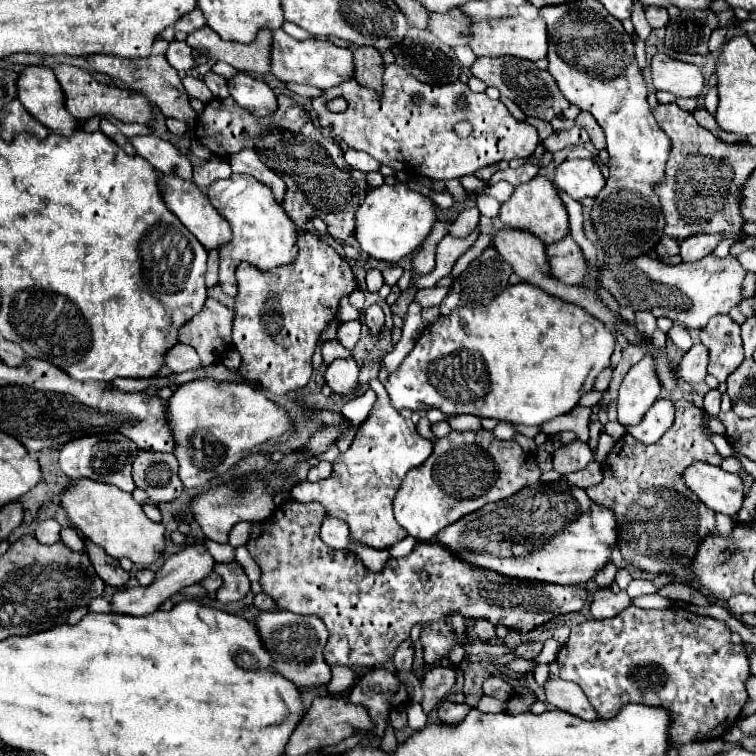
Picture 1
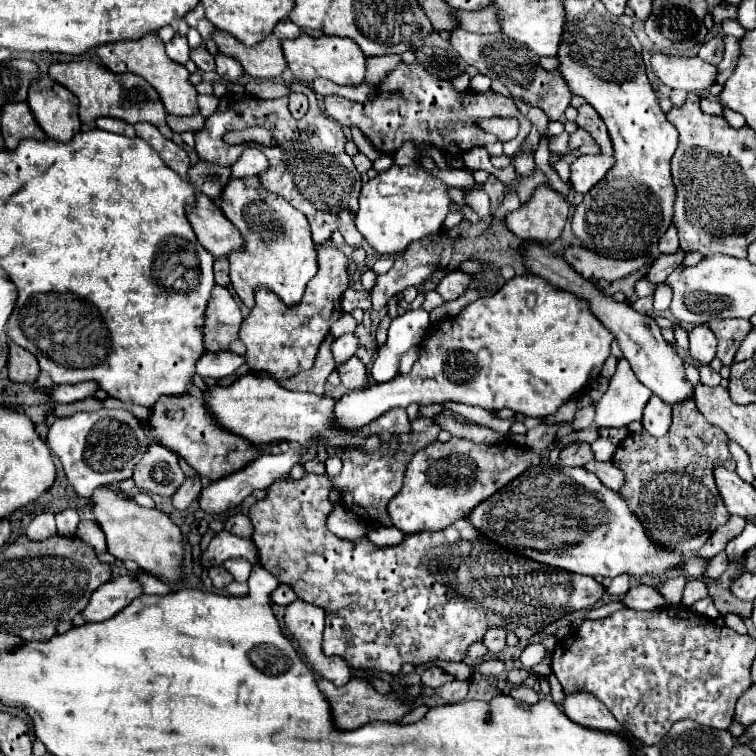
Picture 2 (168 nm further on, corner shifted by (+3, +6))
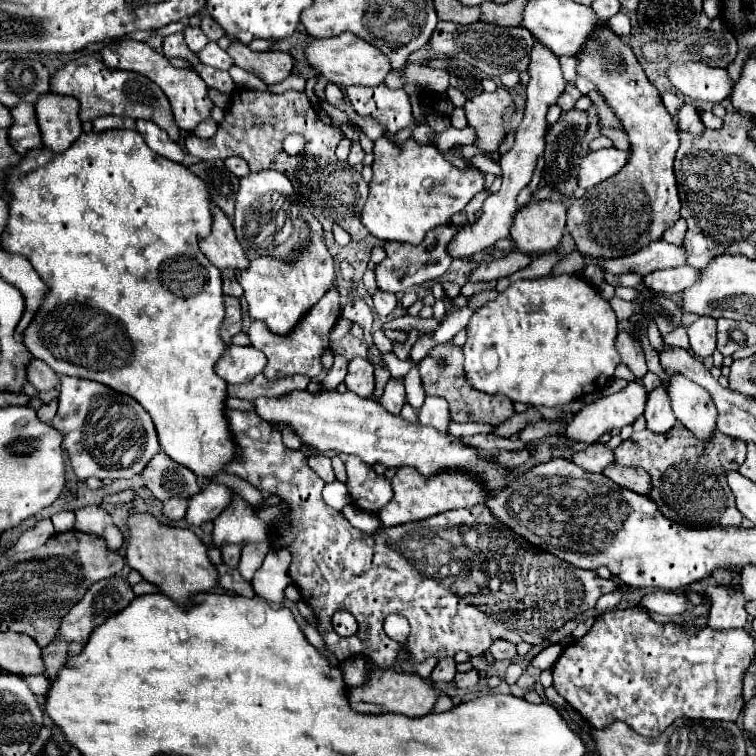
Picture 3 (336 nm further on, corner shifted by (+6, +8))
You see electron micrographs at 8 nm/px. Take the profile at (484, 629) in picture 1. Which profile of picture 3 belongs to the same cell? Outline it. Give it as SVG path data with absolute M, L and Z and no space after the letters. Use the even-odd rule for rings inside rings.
M496 641L492 643L490 647L490 653L496 661L506 661L506 659L514 659L518 653L516 653L516 645L508 643L508 641Z

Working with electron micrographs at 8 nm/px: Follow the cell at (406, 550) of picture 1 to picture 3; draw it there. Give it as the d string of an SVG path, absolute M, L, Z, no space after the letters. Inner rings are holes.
M346 505L346 509L342 509L342 515L352 523L352 527L366 533L374 533L376 529L380 529L380 519L376 515L364 513L362 509L356 509L356 505Z

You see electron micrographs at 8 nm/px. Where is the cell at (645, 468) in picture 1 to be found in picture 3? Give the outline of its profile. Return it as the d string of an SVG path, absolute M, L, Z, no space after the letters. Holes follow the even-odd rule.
M680 421L664 435L652 433L650 429L644 429L640 433L632 433L630 439L622 441L616 449L616 463L618 465L626 465L626 467L642 467L652 475L652 491L648 493L660 507L660 511L670 517L672 521L678 523L686 523L690 527L726 527L726 525L742 525L742 513L736 509L736 499L732 497L732 491L728 489L728 481L726 481L726 473L730 471L738 471L738 467L744 463L746 457L746 445L744 441L736 441L728 435L716 433L712 441L704 443L698 441Z

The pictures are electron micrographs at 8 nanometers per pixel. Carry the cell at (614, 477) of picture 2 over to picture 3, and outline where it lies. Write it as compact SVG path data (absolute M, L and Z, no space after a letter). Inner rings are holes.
M610 465L604 471L606 477L610 477L614 483L618 483L624 489L636 491L636 493L650 493L652 481L644 469L638 467L622 467L622 465Z

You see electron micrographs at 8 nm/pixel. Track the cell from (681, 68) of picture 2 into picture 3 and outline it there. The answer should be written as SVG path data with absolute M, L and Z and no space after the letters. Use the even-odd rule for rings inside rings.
M672 63L668 79L688 99L722 103L730 97L734 81L726 69L714 69L704 63Z

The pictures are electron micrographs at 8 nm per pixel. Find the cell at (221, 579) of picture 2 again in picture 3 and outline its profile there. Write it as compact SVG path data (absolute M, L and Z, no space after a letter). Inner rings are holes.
M218 565L218 573L220 573L220 585L226 589L226 591L232 591L236 595L242 595L242 597L254 597L254 589L252 589L252 583L246 581L238 569L234 567L228 567L228 565Z

